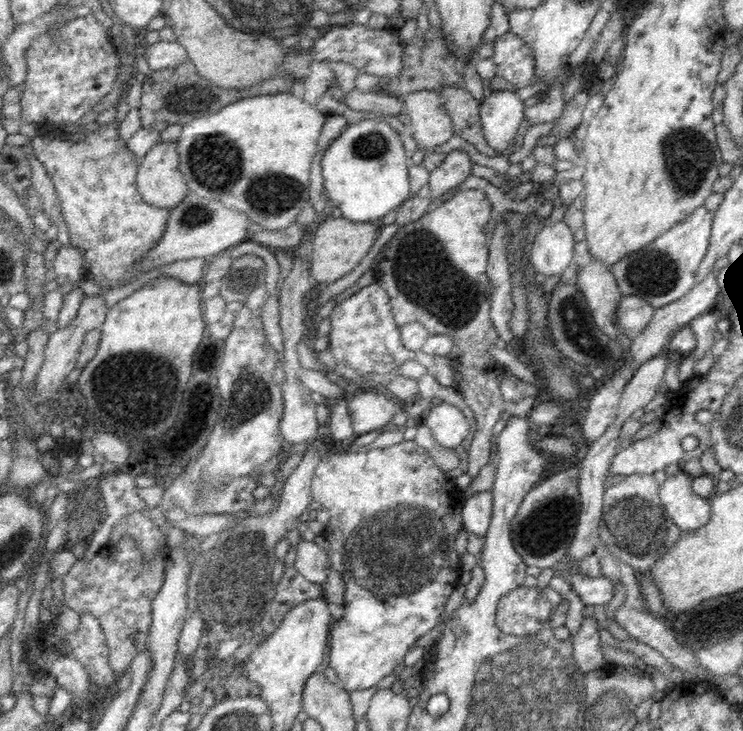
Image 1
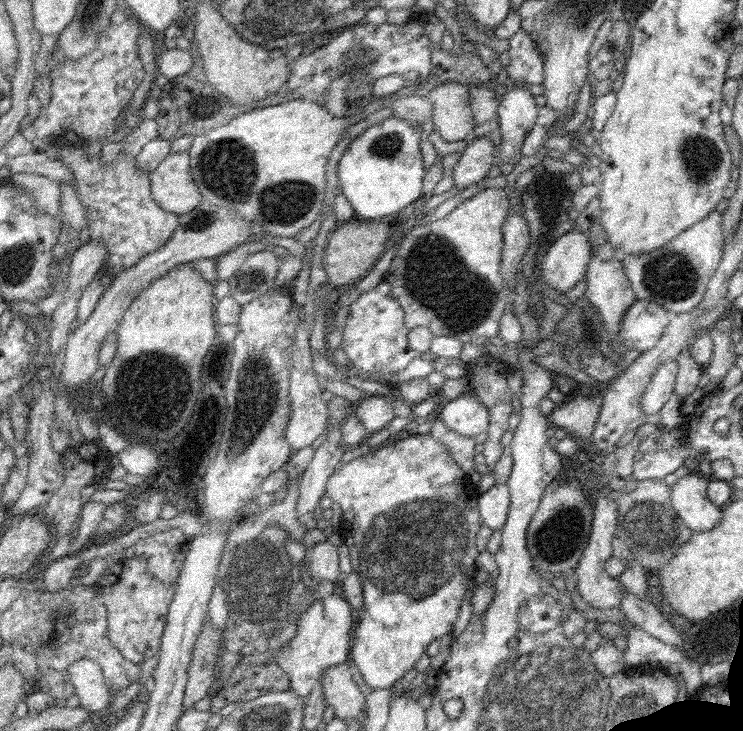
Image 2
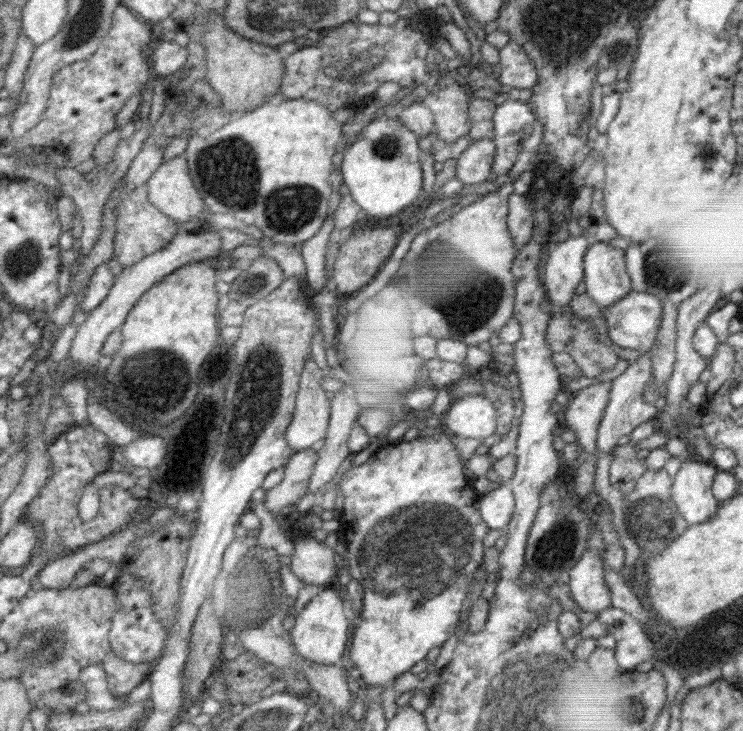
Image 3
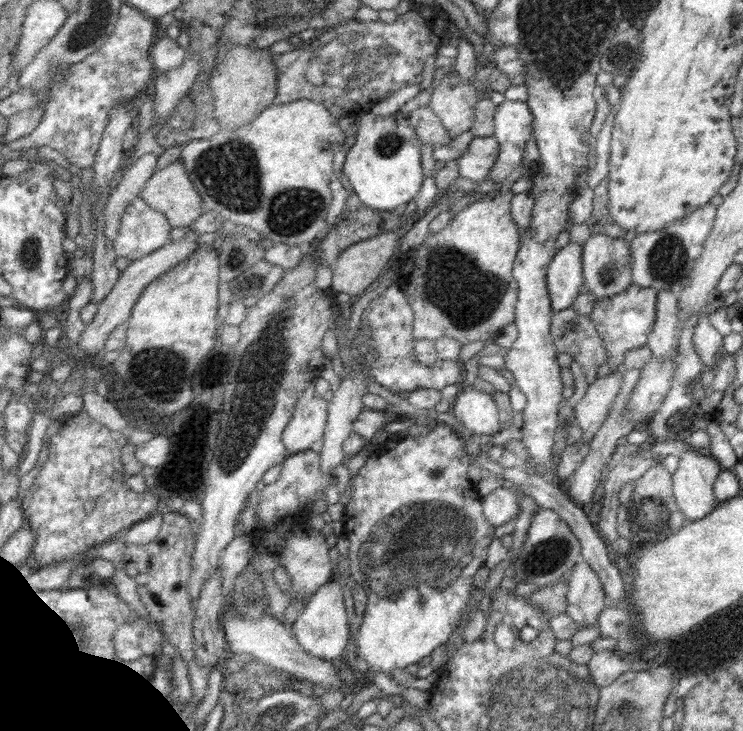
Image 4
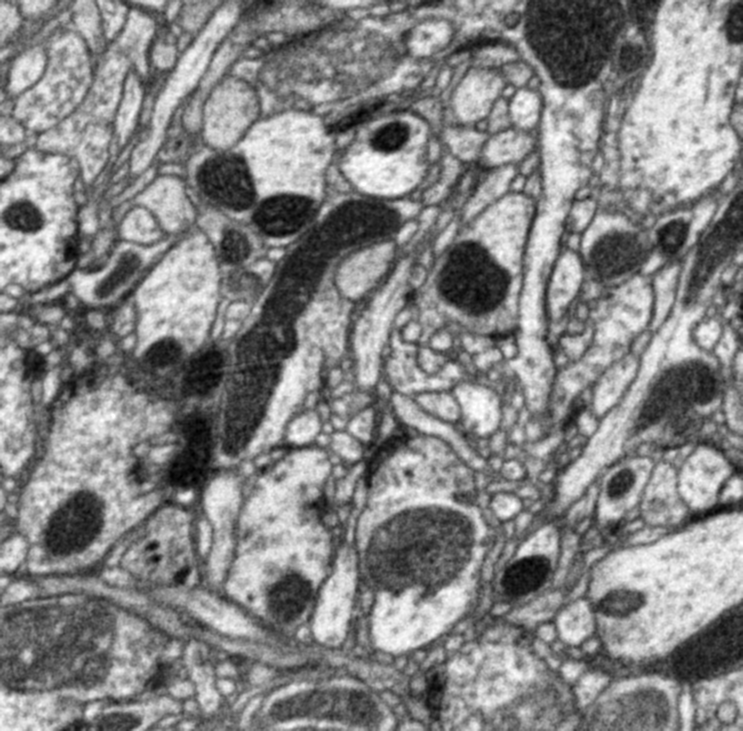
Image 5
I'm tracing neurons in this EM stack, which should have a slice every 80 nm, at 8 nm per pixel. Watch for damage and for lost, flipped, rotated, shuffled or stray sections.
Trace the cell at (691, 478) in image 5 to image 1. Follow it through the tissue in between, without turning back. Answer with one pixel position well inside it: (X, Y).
(689, 511)

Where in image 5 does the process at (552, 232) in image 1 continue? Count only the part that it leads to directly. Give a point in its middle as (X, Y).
(569, 271)

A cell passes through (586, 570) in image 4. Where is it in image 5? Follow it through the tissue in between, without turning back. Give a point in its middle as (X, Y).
(575, 622)

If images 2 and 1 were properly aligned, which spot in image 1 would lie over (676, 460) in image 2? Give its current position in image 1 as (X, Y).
(664, 451)

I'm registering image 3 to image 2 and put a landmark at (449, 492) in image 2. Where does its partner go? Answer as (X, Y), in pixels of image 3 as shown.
(449, 498)

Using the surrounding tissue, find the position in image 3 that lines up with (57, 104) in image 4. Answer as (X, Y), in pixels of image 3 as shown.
(57, 104)

